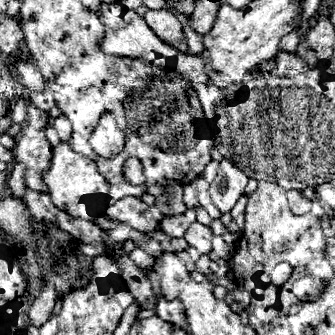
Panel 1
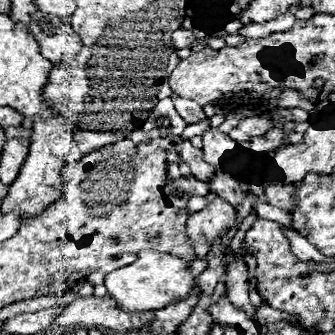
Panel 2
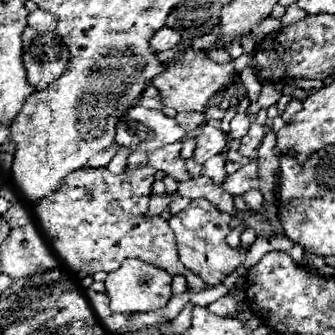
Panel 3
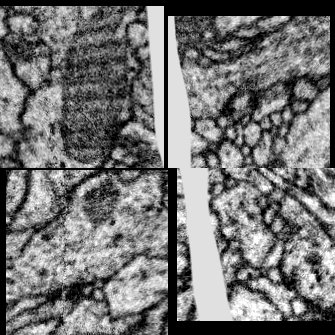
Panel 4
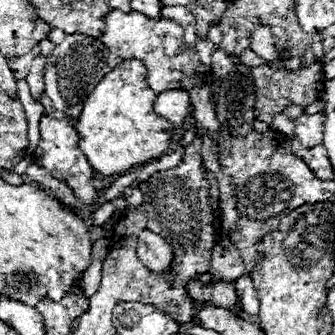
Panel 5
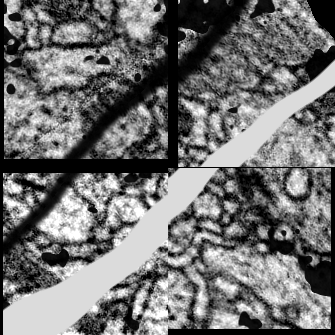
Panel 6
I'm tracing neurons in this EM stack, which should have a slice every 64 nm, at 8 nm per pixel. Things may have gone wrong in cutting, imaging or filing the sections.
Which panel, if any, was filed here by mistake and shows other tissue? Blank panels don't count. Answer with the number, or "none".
5

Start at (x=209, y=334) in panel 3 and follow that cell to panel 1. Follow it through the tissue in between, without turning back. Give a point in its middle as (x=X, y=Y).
(x=4, y=278)

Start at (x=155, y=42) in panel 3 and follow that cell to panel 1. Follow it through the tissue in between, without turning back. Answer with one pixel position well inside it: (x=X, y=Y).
(x=327, y=194)

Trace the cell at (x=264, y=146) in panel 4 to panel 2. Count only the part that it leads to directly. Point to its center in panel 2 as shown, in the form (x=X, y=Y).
(x=263, y=145)

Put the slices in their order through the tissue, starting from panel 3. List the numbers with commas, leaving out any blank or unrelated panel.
3, 4, 2, 6, 1

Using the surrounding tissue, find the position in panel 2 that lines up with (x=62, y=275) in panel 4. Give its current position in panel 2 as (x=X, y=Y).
(x=60, y=263)

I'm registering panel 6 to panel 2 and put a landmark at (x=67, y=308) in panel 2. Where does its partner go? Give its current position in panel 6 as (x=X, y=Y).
(x=9, y=190)

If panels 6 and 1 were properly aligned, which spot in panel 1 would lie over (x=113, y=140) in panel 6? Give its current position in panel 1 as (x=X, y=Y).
(x=156, y=165)

